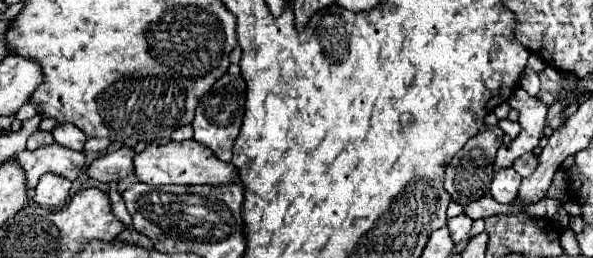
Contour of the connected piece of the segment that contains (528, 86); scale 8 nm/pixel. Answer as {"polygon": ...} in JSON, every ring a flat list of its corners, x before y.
{"polygon":[[526,67,520,78,520,87,532,97,536,97,540,90,540,78,531,67]]}

